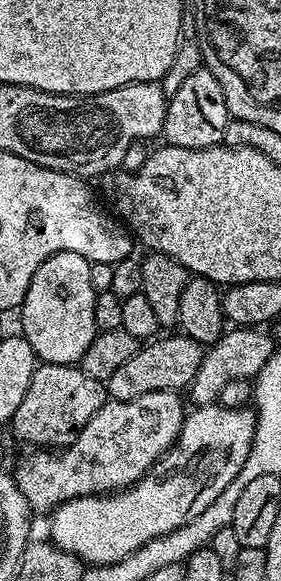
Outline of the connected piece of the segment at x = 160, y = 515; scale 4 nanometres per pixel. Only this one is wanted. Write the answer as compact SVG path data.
M218 402L209 403L205 407L194 406L186 414L181 426L181 432L172 449L158 463L153 464L152 469L138 483L133 484L132 487L125 487L121 491L115 491L107 495L88 495L87 497L72 499L71 501L62 503L56 511L52 512L51 519L53 519L53 524L49 527L50 533L53 534L50 535L52 542L56 543L58 547L63 548L67 553L77 556L82 564L104 565L123 561L128 555L135 553L135 549L147 545L147 541L151 541L163 533L171 533L171 529L179 529L179 525L187 525L187 521L191 521L194 517L199 517L199 513L203 513L203 509L207 509L207 505L211 505L211 501L215 501L215 497L219 497L219 493L223 493L223 489L227 489L227 485L231 485L231 481L235 481L235 473L239 473L239 469L243 469L243 461L247 461L247 453L251 449L251 441L255 437L256 424L256 410L249 407L223 407Z

